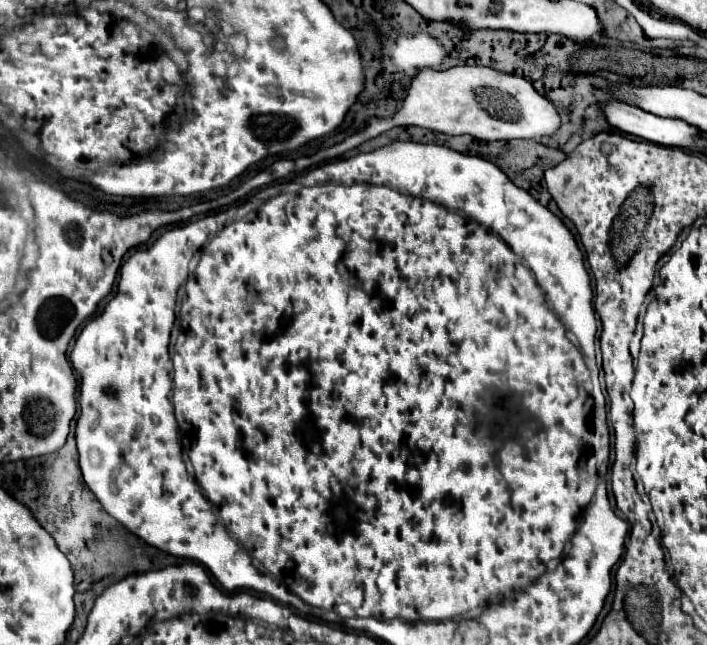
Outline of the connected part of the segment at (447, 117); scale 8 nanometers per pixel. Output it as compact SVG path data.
M458 65L448 71L434 71L434 69L422 67L412 77L404 103L394 117L390 119L368 117L368 125L364 125L360 131L346 137L342 143L320 149L310 157L276 159L268 169L258 171L256 177L248 181L256 183L256 189L260 189L262 185L270 185L278 179L286 179L322 161L336 159L342 153L362 145L364 141L374 139L380 133L400 125L418 125L418 127L446 133L446 135L472 135L484 141L500 141L500 139L540 139L542 135L550 135L560 127L560 117L554 105L546 97L542 97L526 79L516 77L512 73L502 73L492 67L478 67L478 65L476 67Z

